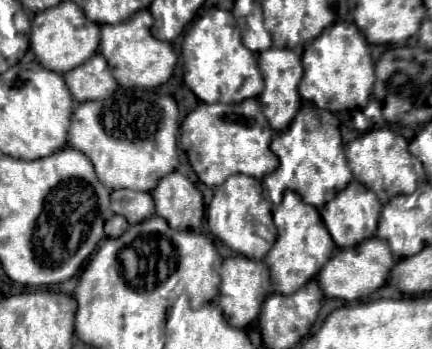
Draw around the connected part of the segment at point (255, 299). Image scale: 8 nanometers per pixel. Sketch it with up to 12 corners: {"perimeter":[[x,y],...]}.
{"perimeter":[[245,256],[219,268],[219,308],[235,328],[251,324],[265,290],[261,264]]}

